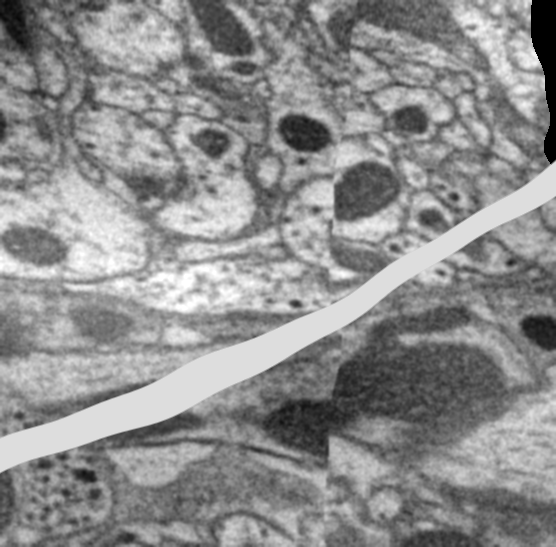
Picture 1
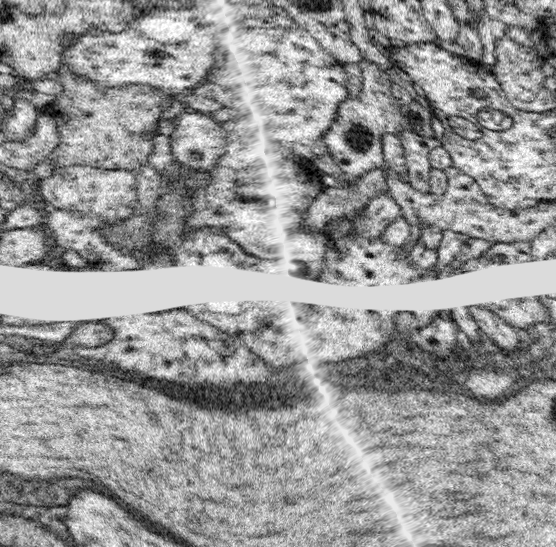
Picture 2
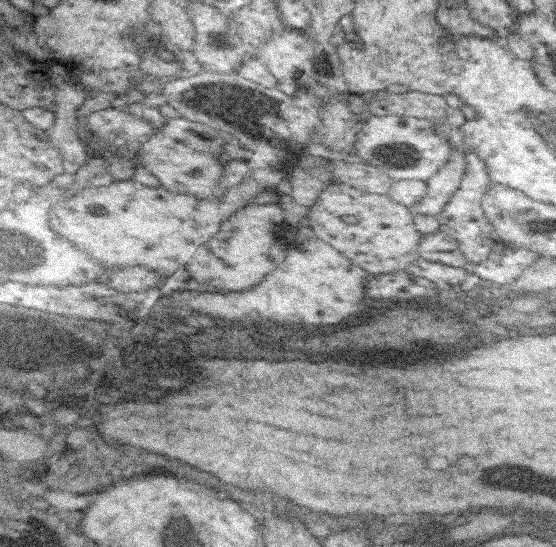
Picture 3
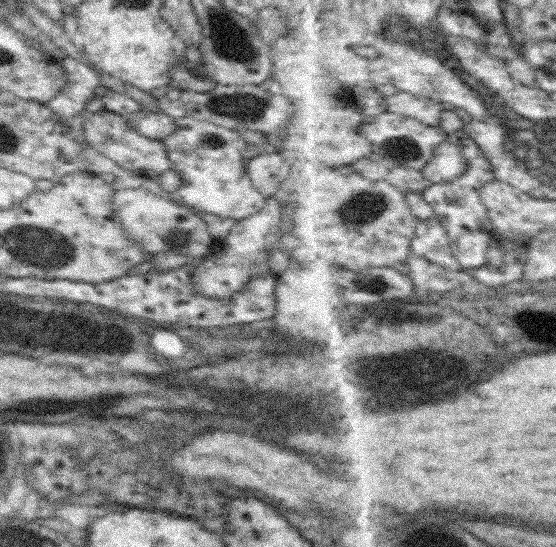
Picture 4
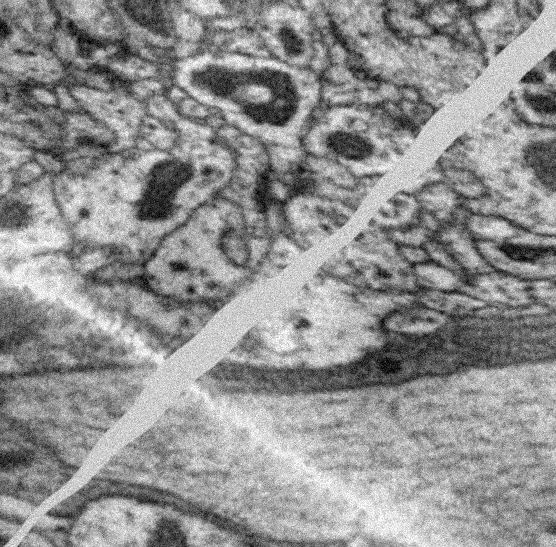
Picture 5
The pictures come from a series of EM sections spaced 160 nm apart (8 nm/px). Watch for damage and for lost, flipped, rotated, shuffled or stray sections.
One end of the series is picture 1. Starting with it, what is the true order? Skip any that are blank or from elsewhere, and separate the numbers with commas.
1, 4, 3, 5, 2

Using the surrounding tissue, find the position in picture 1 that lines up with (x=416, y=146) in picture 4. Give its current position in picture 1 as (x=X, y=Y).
(x=411, y=119)

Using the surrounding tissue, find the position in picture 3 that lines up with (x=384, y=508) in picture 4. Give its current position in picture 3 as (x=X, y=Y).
(x=392, y=502)

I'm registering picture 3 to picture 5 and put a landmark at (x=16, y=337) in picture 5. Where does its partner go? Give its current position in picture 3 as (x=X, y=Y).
(x=27, y=356)

